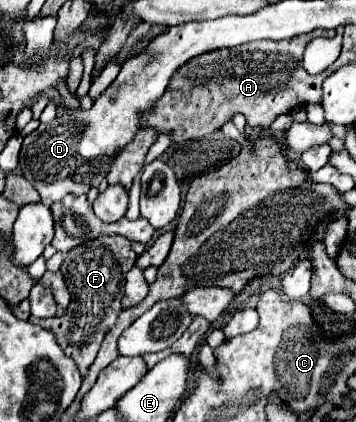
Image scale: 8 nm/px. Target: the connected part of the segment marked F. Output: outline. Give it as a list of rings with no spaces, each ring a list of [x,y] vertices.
[[[101,234],[95,240],[75,246],[63,256],[63,264],[61,264],[61,274],[65,276],[65,284],[69,292],[73,294],[73,302],[69,304],[69,310],[63,316],[55,316],[47,320],[39,320],[33,316],[27,318],[29,322],[39,324],[41,328],[55,334],[57,344],[61,346],[65,354],[73,356],[83,376],[87,374],[91,362],[95,360],[105,334],[109,332],[119,312],[123,310],[121,298],[123,298],[125,274],[133,268],[135,260],[137,260],[137,254],[131,248],[131,240],[117,234],[113,236]]]

